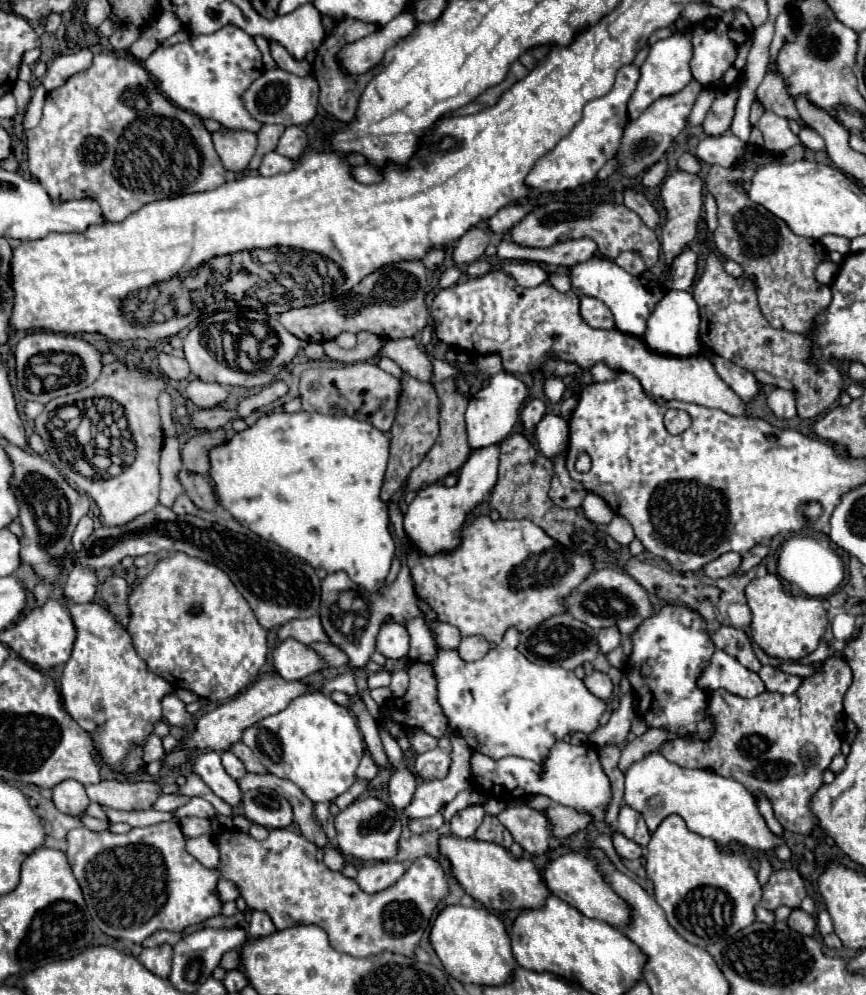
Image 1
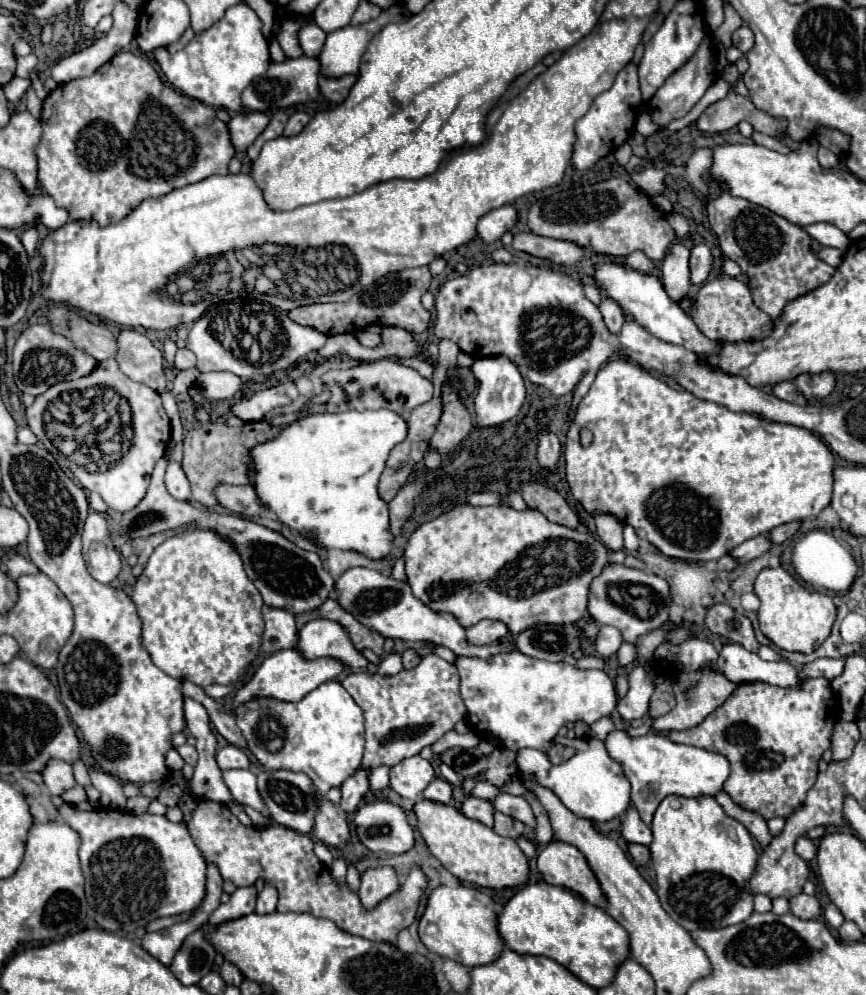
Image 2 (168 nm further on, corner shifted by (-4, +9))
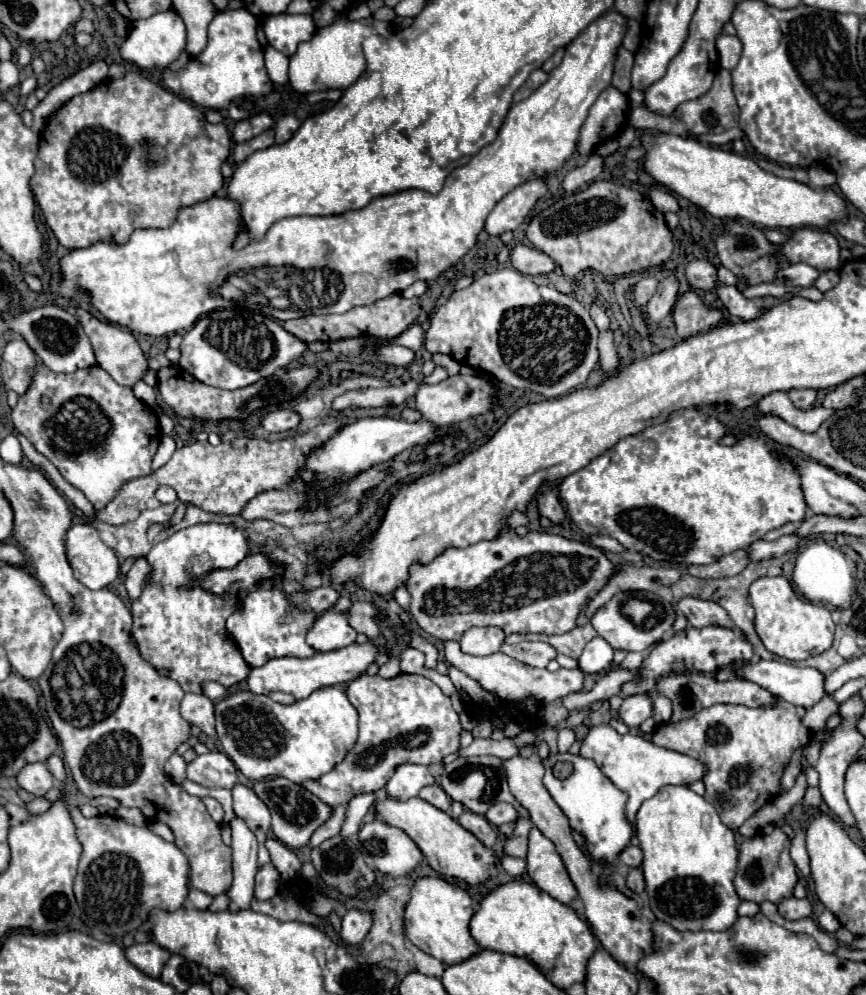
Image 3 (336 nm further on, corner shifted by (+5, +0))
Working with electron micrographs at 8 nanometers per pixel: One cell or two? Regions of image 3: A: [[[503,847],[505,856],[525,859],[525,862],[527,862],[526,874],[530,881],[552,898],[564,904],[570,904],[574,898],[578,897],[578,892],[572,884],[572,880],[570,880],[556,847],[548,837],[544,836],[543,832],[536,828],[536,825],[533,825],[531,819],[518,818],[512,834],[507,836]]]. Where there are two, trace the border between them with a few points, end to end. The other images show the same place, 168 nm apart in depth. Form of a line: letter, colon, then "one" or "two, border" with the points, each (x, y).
A: two, border (533, 825), (527, 835), (525, 859)

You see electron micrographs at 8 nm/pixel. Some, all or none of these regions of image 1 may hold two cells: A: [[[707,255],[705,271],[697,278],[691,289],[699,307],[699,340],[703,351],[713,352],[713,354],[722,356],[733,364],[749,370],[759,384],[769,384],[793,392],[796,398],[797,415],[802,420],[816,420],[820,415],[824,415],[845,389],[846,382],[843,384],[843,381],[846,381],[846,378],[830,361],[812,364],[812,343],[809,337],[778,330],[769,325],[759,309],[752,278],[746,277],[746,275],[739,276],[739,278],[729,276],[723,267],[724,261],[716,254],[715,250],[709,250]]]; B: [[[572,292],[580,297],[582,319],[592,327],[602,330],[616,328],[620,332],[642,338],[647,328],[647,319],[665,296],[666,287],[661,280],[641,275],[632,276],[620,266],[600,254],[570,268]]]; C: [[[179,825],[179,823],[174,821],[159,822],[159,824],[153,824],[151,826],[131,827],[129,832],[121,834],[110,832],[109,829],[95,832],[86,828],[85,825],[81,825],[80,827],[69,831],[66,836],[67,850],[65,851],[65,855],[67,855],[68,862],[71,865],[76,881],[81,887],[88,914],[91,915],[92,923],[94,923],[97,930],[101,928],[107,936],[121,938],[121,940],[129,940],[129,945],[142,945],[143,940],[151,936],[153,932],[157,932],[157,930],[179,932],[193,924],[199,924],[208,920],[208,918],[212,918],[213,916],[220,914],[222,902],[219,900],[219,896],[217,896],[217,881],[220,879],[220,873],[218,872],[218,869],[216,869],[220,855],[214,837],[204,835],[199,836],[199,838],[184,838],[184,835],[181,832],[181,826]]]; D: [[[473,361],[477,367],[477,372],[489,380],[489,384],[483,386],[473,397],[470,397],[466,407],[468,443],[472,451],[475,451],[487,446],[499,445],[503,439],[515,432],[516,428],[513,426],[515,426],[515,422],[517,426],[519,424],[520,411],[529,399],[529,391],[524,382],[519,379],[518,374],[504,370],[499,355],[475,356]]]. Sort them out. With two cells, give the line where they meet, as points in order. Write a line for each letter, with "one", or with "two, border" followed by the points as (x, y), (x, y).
A: one
B: two, border (580, 297), (582, 295), (596, 297), (612, 314), (614, 327)
C: two, border (184, 838), (185, 848), (206, 867), (215, 869)
D: one

